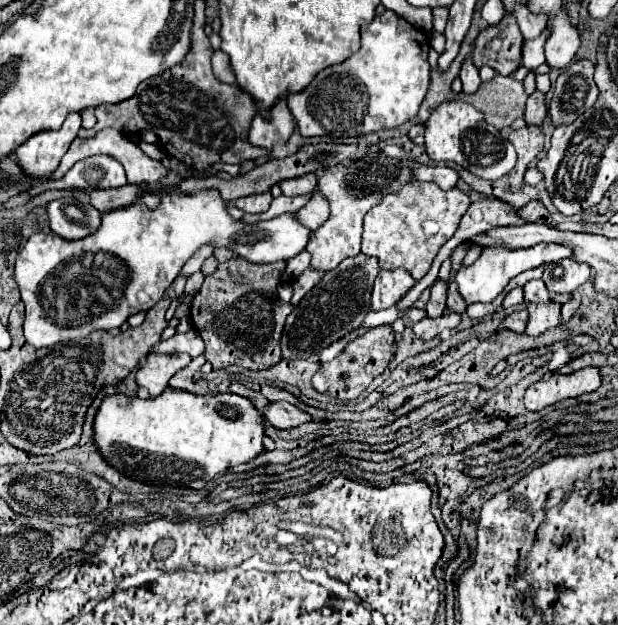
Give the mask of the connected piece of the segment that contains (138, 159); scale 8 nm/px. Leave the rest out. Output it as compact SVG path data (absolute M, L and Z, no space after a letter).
M106 128L106 130L100 130L96 136L92 136L92 138L88 138L88 140L76 138L76 140L70 144L70 150L64 154L64 158L62 158L62 162L60 162L60 166L58 166L58 170L56 170L50 178L60 180L78 160L84 160L84 158L94 156L94 154L110 154L110 156L114 156L114 158L124 166L124 170L128 170L128 182L130 182L130 184L156 184L158 180L162 180L162 178L168 174L168 168L164 168L160 160L148 158L148 156L146 156L136 144L132 144L122 132L118 132L118 130L114 130L114 128Z

